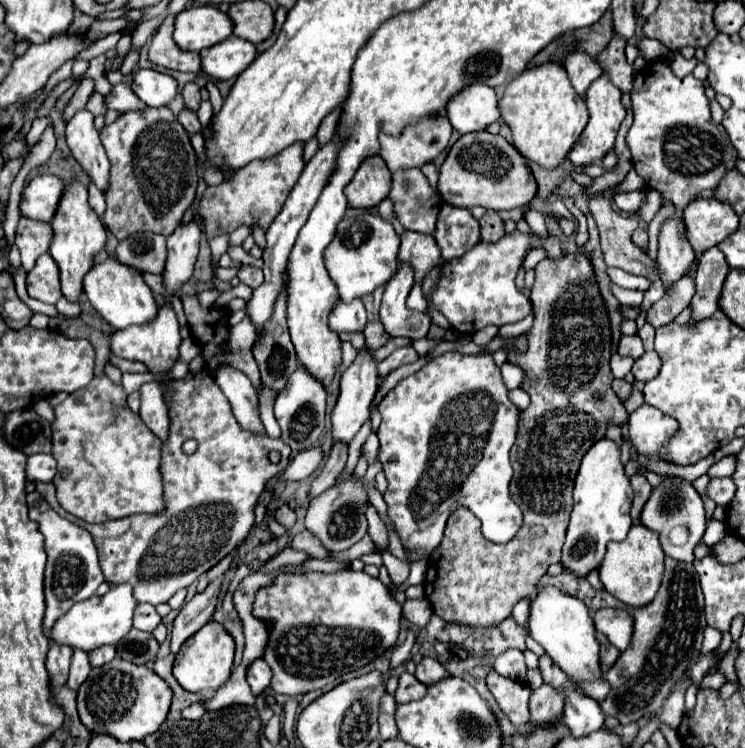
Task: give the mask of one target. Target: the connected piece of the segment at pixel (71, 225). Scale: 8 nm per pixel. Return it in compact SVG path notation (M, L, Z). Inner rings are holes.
M73 179L65 187L61 201L59 201L59 207L51 219L51 227L53 227L53 241L51 241L49 253L55 259L55 263L59 265L63 295L69 301L79 301L83 277L93 265L93 255L105 247L107 233L105 233L103 223L99 221L99 217L95 215L95 211L87 203L87 187L83 183L79 183L77 179Z

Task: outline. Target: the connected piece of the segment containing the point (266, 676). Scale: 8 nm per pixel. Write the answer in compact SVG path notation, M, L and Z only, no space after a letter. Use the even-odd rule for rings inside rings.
M255 659L247 667L247 683L251 685L255 695L261 695L271 683L271 667L267 667L267 663L263 663L263 659Z

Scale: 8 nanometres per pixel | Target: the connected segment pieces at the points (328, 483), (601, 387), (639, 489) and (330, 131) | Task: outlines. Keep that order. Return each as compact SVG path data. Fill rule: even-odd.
M335 443L329 457L327 457L327 461L325 461L325 465L323 465L323 469L321 469L321 473L315 475L315 479L311 483L309 499L317 497L323 491L327 491L329 487L333 487L337 477L341 475L343 467L345 467L345 463L347 463L347 447L343 443Z
M565 255L561 259L543 259L535 265L535 285L531 289L531 303L535 311L535 323L529 329L529 349L525 355L509 355L511 363L523 367L525 383L523 389L529 393L531 403L521 411L519 433L513 445L513 481L511 481L511 499L523 511L523 525L517 535L505 543L497 545L483 537L481 521L471 515L465 507L459 507L447 521L445 537L441 545L433 551L427 577L425 577L425 597L431 601L435 615L445 623L459 623L467 627L495 627L511 615L511 609L517 601L527 595L535 595L539 579L545 575L547 567L559 561L565 529L569 523L573 507L573 481L579 471L579 463L591 443L599 441L605 435L609 423L623 425L627 413L623 403L611 389L611 331L609 317L603 305L603 299L597 289L593 267L587 255Z
M633 475L631 477L631 485L633 485L633 491L635 491L635 499L633 499L633 507L631 507L631 517L639 519L641 509L643 509L645 501L651 495L651 485L649 485L649 481L643 475Z
M335 109L335 111L331 113L331 117L329 117L327 121L323 121L323 123L321 123L321 127L319 127L319 133L317 133L319 149L321 149L323 145L327 145L327 143L333 139L333 135L335 135L335 129L337 129L337 119L339 119L339 115L341 115L341 109Z

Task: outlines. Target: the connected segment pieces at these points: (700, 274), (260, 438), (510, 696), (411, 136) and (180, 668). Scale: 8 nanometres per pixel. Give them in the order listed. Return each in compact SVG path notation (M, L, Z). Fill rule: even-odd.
M717 247L707 249L699 259L699 269L695 275L697 293L691 299L693 319L711 317L719 309L717 301L727 273L729 273L729 265L725 261L725 255Z
M205 369L189 371L187 377L171 381L167 385L167 391L163 391L163 399L167 403L171 419L167 441L163 441L161 445L159 465L165 491L165 509L155 515L131 515L115 521L105 521L99 525L79 521L79 525L93 535L105 581L111 585L131 583L137 603L151 605L167 603L179 589L187 589L191 583L199 579L199 575L207 573L249 535L255 523L255 505L259 501L259 495L265 491L265 485L287 467L291 455L291 449L281 439L271 439L265 433L255 435L239 427L231 411L229 399L223 395L223 391L213 381L211 373ZM187 439L197 439L199 443L193 455L185 455L181 451L181 445ZM271 449L281 453L281 461L277 465L273 465L267 459L267 453Z
M491 667L487 673L487 687L499 703L499 709L509 717L511 725L519 727L529 721L529 697L533 691L527 683L503 677Z
M445 115L421 119L417 125L407 127L401 137L381 135L381 157L393 173L399 169L423 167L449 145L451 131L453 127L447 123Z
M209 621L205 627L201 627L175 655L173 663L173 675L191 693L209 693L219 689L229 677L233 669L233 653L235 653L235 643L233 637L223 629L223 625Z

